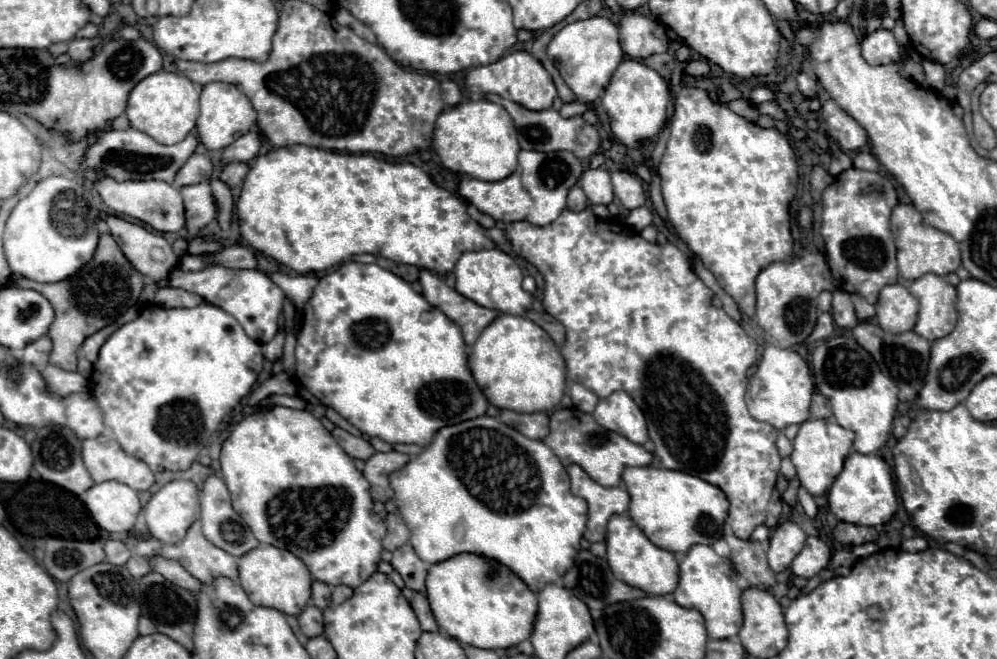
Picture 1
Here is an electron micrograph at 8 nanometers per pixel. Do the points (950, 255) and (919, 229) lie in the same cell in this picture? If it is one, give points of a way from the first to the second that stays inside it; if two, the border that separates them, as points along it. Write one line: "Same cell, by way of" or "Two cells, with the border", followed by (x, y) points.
Same cell, by way of (946, 240)

